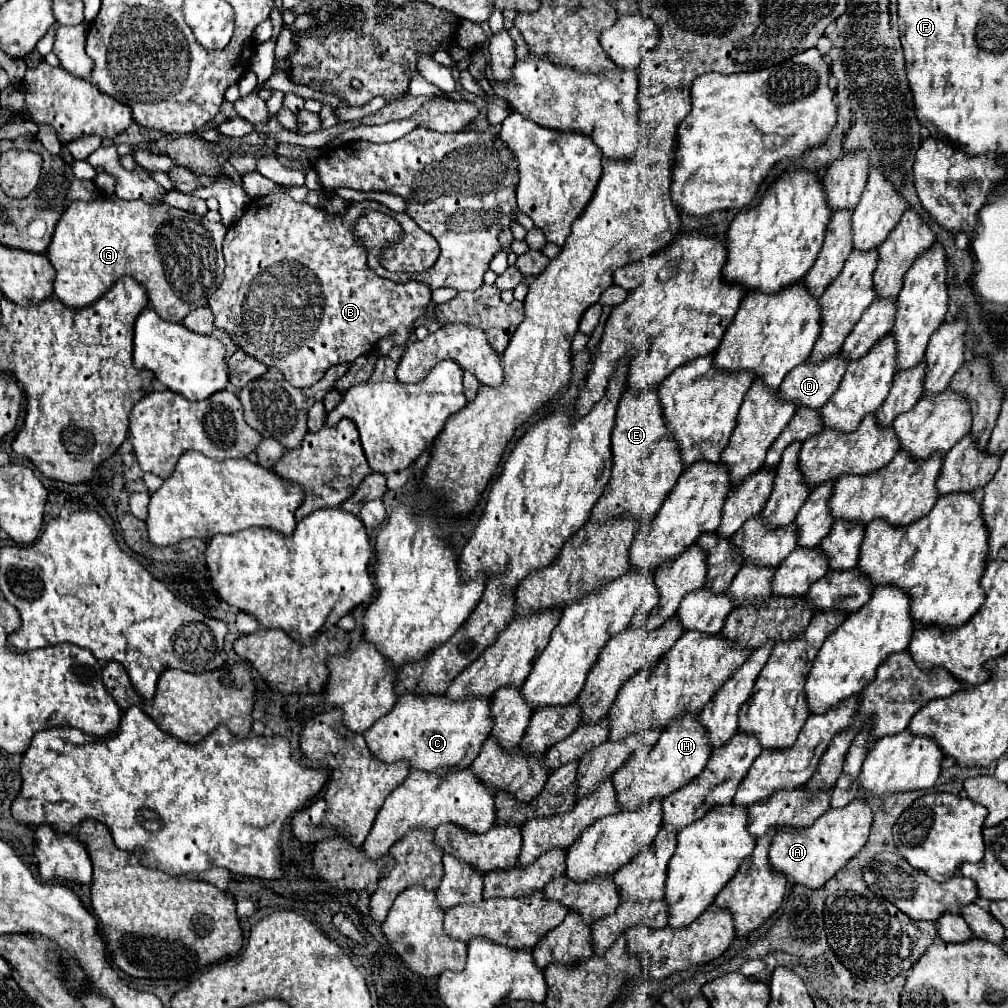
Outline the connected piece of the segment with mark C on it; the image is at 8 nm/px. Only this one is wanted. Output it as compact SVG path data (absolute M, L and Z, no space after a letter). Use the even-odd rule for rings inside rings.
M404 694L394 704L392 712L382 716L370 730L364 732L364 740L382 762L406 760L410 770L440 772L442 768L470 766L482 748L482 740L490 736L490 700L468 698L462 702L450 702L446 696L414 696Z

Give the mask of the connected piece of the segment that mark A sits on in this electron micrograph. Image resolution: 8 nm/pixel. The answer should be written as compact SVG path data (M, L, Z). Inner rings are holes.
M858 798L846 808L840 810L830 808L810 828L802 832L778 832L772 840L768 856L772 870L786 876L790 884L806 886L810 890L824 888L826 882L832 880L848 864L848 860L852 860L866 844L870 824L872 824L872 810L862 798Z

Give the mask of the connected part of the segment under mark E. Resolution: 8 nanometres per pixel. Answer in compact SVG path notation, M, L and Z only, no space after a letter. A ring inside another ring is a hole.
M656 390L642 396L630 392L622 394L616 426L612 430L612 458L612 478L594 504L590 520L594 520L594 524L598 524L598 520L610 520L610 516L638 516L644 522L652 520L682 474L678 444L666 430Z

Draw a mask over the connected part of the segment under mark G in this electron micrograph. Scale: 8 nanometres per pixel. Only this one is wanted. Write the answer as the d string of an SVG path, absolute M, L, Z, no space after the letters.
M116 196L92 202L76 200L56 224L52 244L46 252L56 268L54 294L68 308L84 308L102 298L118 278L132 276L144 284L148 300L162 320L182 322L194 308L206 306L218 284L222 284L224 234L224 224L210 222L204 216L172 208L164 202L128 202Z

